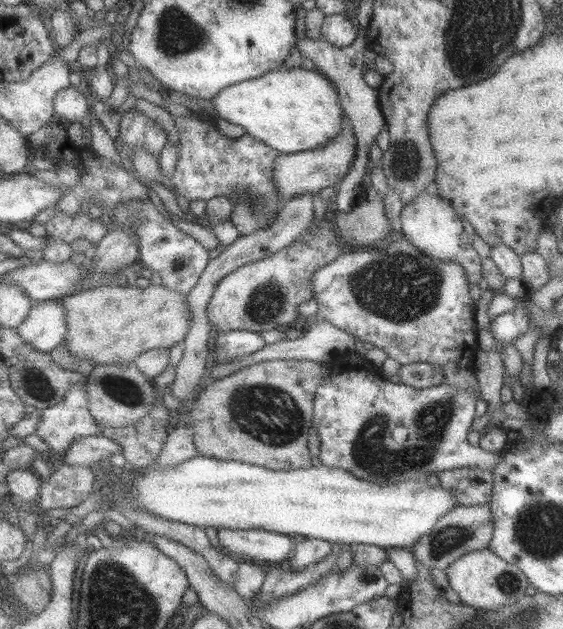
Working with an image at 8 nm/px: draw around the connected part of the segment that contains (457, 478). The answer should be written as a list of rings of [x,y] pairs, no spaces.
[[[457,467],[436,474],[440,488],[454,496],[461,506],[485,504],[493,489],[492,473],[478,467]]]

